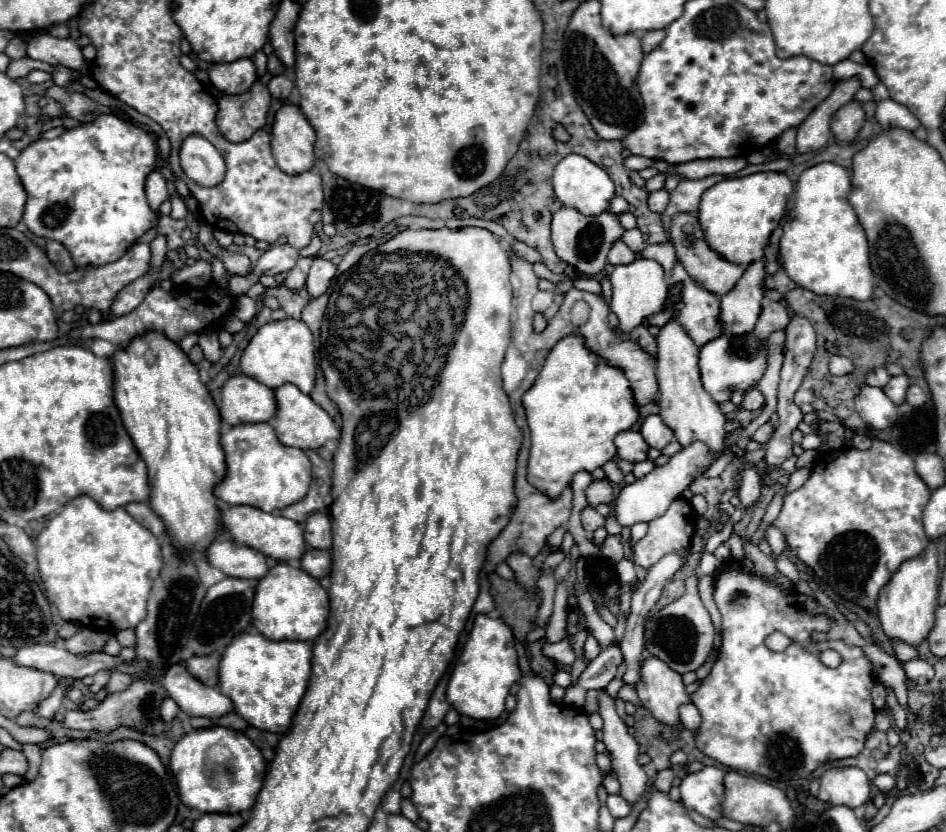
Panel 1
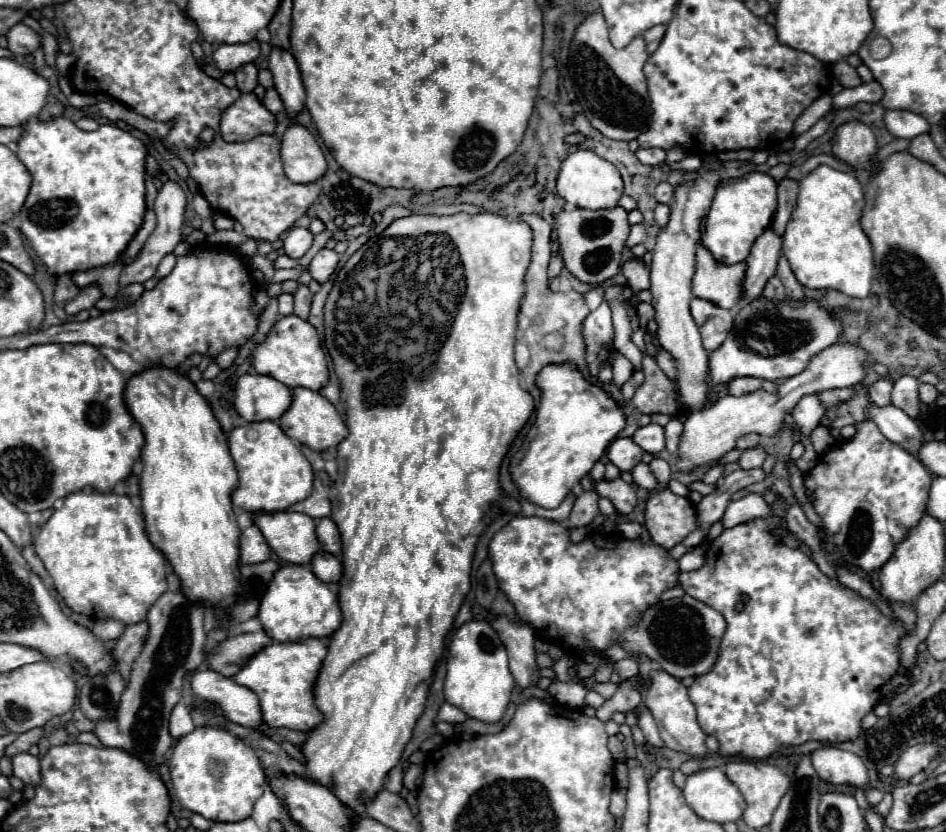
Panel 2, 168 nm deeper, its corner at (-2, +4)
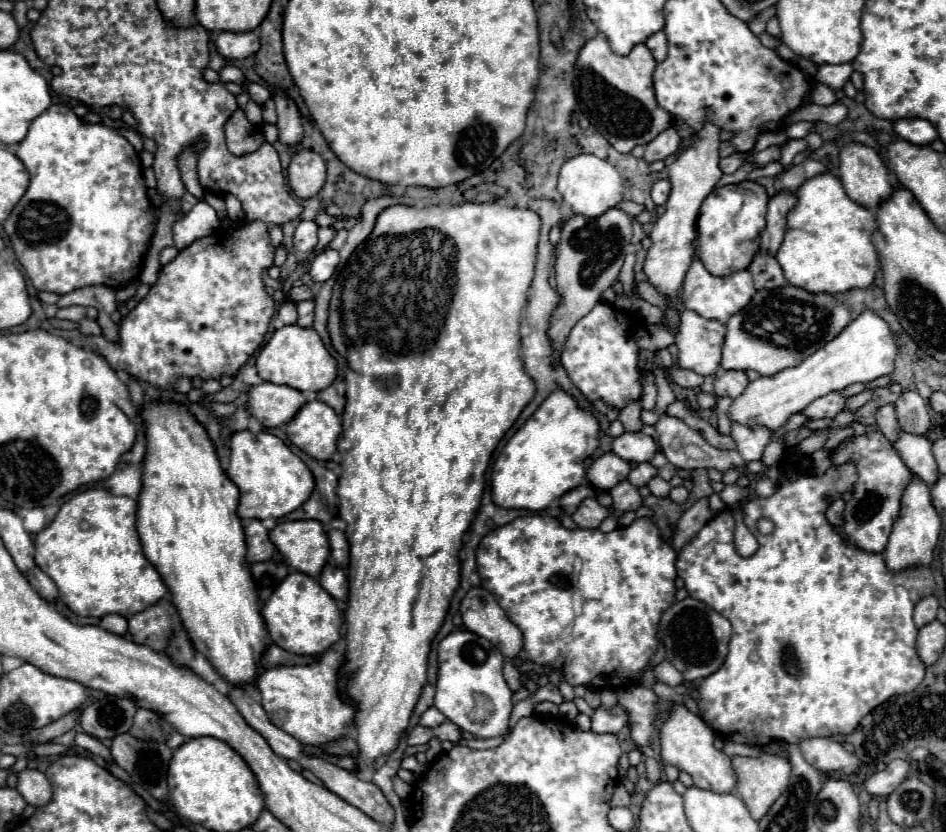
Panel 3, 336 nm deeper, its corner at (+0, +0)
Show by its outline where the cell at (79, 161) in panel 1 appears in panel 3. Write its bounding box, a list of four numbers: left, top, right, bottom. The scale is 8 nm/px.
[3,104,155,294]

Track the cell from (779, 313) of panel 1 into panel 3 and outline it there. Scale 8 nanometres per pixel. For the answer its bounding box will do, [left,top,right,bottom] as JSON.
[749,252,787,290]

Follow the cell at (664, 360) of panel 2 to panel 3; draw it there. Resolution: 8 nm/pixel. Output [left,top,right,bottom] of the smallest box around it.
[669,368,703,388]

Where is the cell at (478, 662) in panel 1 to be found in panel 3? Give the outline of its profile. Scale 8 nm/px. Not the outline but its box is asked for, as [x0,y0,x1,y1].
[435,630,513,738]

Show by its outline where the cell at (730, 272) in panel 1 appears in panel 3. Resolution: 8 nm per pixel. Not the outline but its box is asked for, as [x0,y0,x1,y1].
[681,260,755,324]

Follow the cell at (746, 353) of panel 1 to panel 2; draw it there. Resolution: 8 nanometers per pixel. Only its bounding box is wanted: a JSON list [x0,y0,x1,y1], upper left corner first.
[709,298,841,384]

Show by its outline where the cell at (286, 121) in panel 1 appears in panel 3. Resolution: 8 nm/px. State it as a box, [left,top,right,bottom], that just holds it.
[289,150,325,198]

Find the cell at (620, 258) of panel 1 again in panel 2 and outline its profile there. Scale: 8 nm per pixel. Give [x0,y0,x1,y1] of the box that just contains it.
[621,258,649,294]

